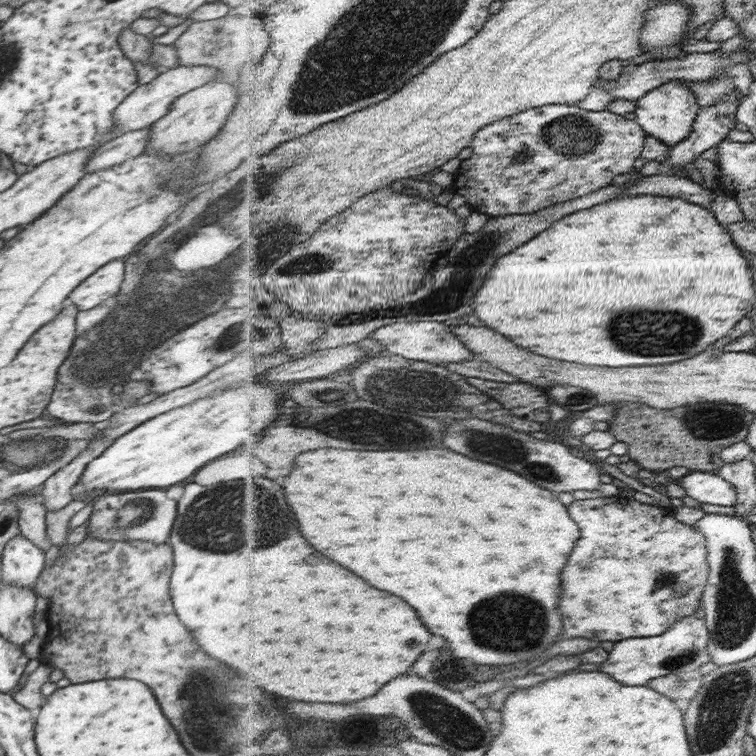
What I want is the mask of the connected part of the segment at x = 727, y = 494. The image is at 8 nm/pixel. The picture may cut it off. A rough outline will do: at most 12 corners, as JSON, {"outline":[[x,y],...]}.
{"outline":[[716,472],[682,478],[688,496],[706,504],[735,506],[736,487]]}

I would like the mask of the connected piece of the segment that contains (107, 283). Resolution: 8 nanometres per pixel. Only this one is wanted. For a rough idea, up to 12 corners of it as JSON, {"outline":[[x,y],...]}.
{"outline":[[125,262],[90,275],[65,305],[94,309],[121,290]]}

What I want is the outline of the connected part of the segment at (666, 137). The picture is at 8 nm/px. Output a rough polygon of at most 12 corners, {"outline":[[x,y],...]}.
{"outline":[[686,79],[639,100],[637,120],[675,147],[693,132],[700,109]]}

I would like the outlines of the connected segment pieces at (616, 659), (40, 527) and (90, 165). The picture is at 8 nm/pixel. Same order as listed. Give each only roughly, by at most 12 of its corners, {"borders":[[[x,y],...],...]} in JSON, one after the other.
{"borders":[[[697,613],[617,642],[601,670],[630,686],[711,661]],[[20,494],[18,506],[21,535],[46,552],[46,505],[39,494]],[[150,127],[104,142],[85,164],[92,174],[142,154]]]}

